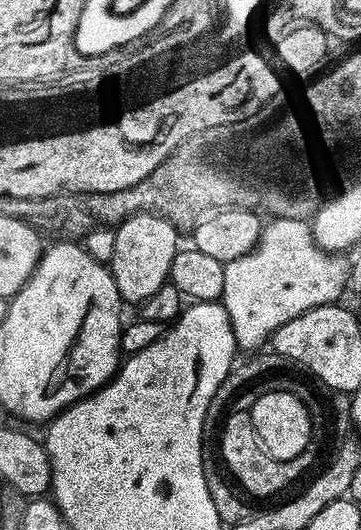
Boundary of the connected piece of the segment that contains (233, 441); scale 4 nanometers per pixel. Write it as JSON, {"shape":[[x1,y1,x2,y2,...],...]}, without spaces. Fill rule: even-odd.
{"shape":[[246,410,235,411,222,420,223,436,219,439,218,454,221,456,221,463,228,471,231,470,230,478,236,484,240,483,251,495,256,495,259,499,267,499,270,495,275,495,278,491,283,491,302,471,307,471,315,463,314,446,306,447,296,459,289,461,277,461,269,457,269,453,261,445,257,433,253,429,253,421]]}

